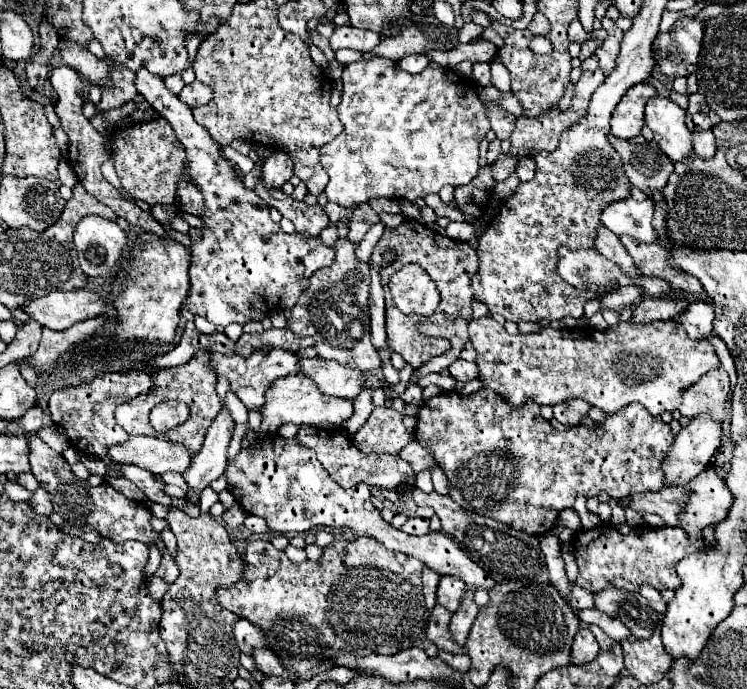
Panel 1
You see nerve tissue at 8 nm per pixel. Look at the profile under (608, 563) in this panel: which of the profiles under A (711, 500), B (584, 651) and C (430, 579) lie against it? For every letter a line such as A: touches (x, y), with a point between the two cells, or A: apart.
A: touches (687, 535)
B: apart
C: apart

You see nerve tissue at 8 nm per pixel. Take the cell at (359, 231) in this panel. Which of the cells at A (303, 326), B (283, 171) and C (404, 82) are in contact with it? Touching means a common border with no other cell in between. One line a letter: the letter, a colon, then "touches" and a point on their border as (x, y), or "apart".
A: touches (351, 242)
B: apart
C: touches (359, 204)

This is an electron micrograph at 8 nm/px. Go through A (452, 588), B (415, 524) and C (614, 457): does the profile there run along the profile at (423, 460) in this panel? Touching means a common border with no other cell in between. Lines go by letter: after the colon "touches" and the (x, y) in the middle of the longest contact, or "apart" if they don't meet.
A: apart
B: apart
C: touches (427, 450)

